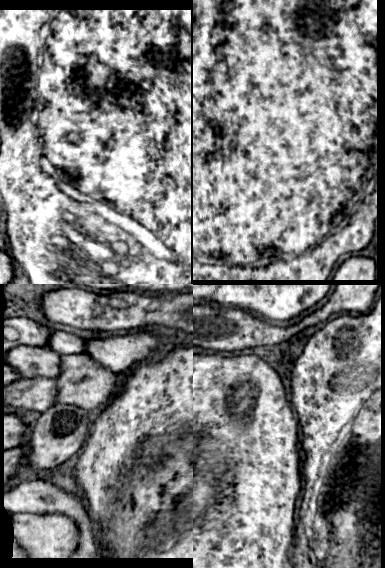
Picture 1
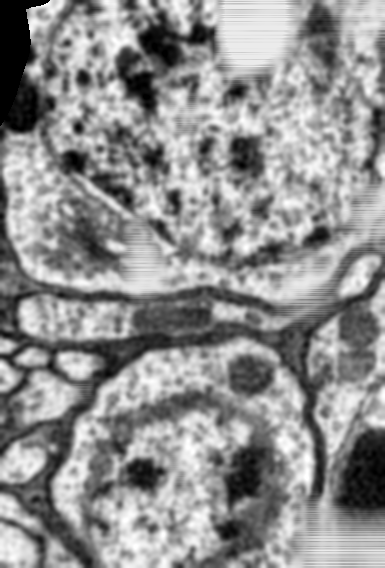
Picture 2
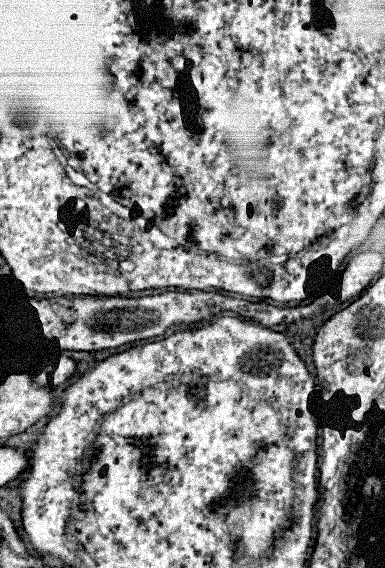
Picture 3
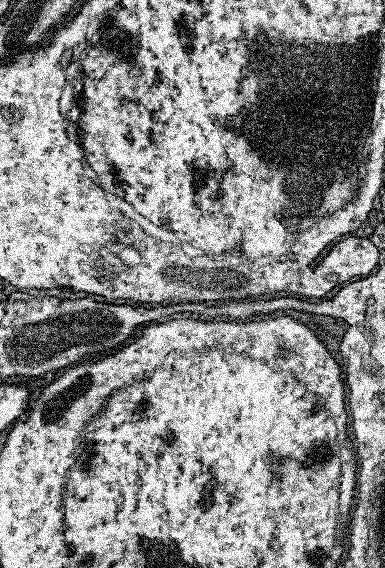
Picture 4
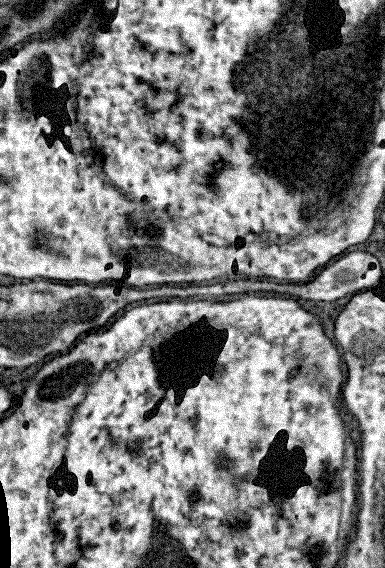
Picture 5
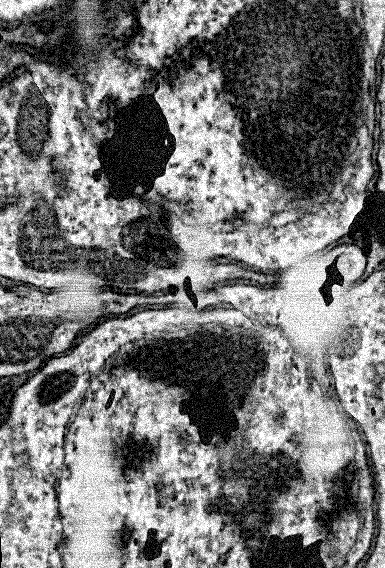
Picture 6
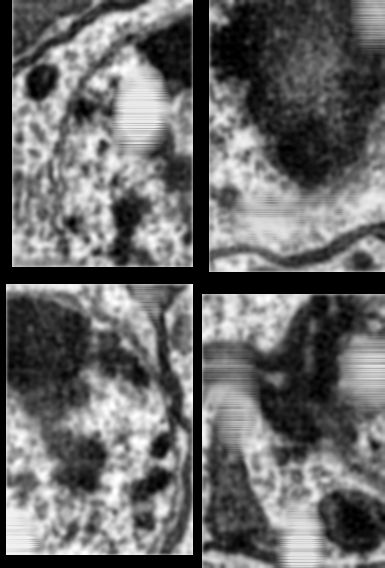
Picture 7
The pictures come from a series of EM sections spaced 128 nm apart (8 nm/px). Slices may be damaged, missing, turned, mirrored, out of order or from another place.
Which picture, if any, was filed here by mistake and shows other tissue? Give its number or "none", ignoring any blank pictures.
none

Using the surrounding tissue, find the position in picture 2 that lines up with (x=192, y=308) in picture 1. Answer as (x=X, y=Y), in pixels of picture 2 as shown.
(x=184, y=314)

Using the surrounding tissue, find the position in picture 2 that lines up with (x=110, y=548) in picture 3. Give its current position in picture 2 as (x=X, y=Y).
(x=109, y=547)

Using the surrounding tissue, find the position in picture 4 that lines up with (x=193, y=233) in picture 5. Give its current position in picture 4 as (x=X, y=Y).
(x=203, y=247)

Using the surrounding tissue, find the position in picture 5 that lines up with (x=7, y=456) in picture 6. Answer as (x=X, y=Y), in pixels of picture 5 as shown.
(x=0, y=451)

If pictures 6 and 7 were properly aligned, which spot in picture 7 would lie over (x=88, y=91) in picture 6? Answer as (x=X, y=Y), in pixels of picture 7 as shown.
(x=300, y=394)

